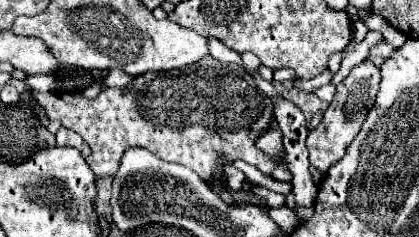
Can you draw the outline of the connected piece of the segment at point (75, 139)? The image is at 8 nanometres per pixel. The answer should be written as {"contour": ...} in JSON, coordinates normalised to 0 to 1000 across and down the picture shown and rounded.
{"contour":[[[143,540],[138,565],[134,565],[134,608],[138,608],[138,616],[177,616],[177,624],[186,624],[186,633],[196,641],[200,667],[215,658],[215,616],[210,616],[181,557],[172,557],[172,549]]]}

